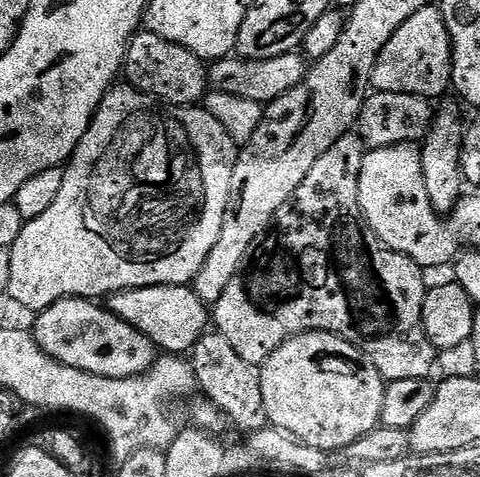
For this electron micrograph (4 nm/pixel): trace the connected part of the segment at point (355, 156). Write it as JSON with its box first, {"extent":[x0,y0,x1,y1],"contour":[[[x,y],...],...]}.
{"extent":[211,132,438,383],"contour":[[[356,132],[344,134],[307,172],[307,180],[295,188],[291,200],[271,219],[271,228],[256,238],[245,254],[239,272],[227,284],[223,296],[211,306],[211,322],[254,368],[260,368],[287,341],[300,334],[334,334],[359,348],[375,364],[386,383],[395,380],[429,378],[435,370],[438,351],[427,340],[423,328],[423,300],[427,289],[426,271],[402,254],[396,254],[369,231],[359,204],[359,172],[367,153]]]}

